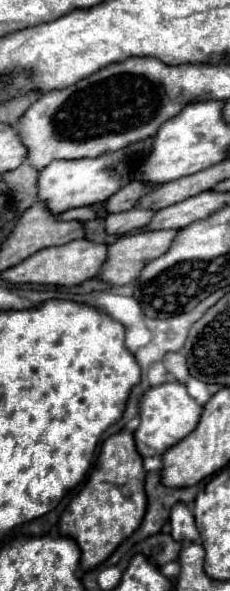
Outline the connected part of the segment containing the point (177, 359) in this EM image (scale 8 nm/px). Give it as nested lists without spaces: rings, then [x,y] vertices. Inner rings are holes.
[[[167,353],[163,357],[163,365],[169,375],[173,375],[179,383],[185,383],[189,379],[189,369],[185,363],[185,357],[181,353]]]

